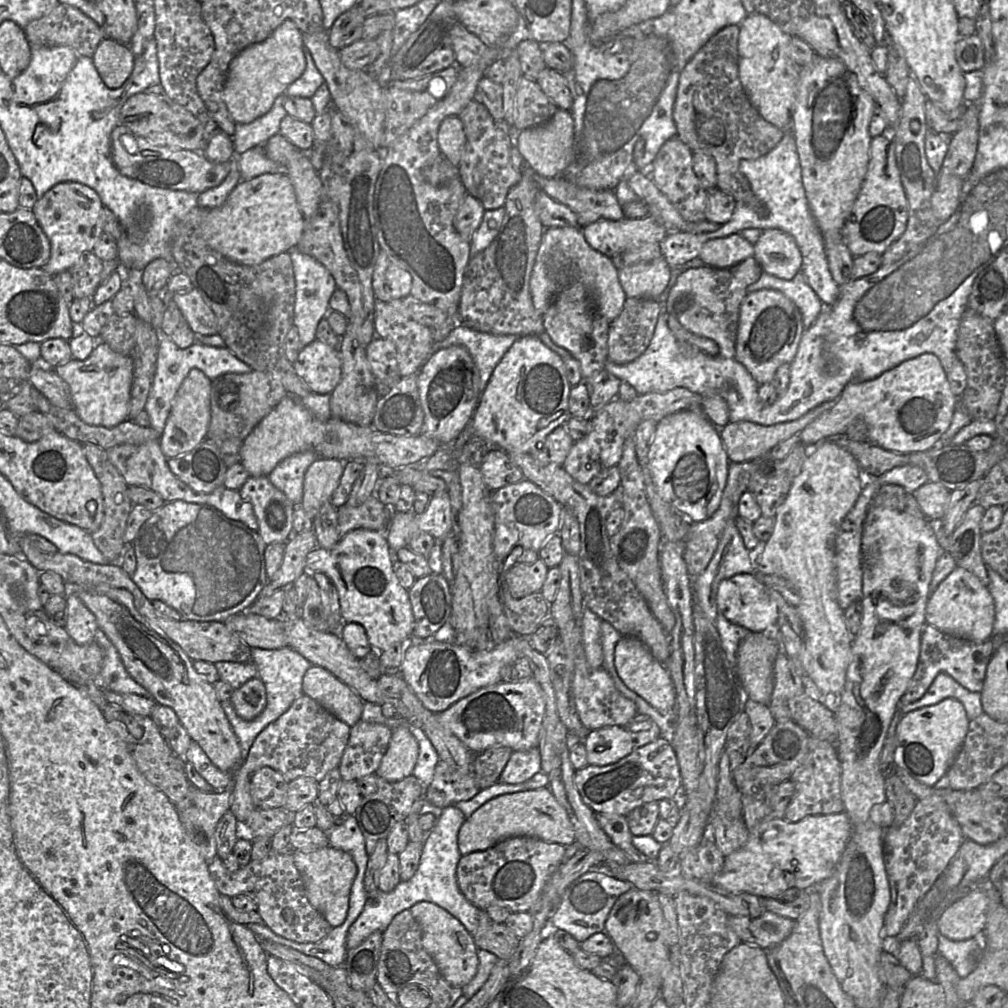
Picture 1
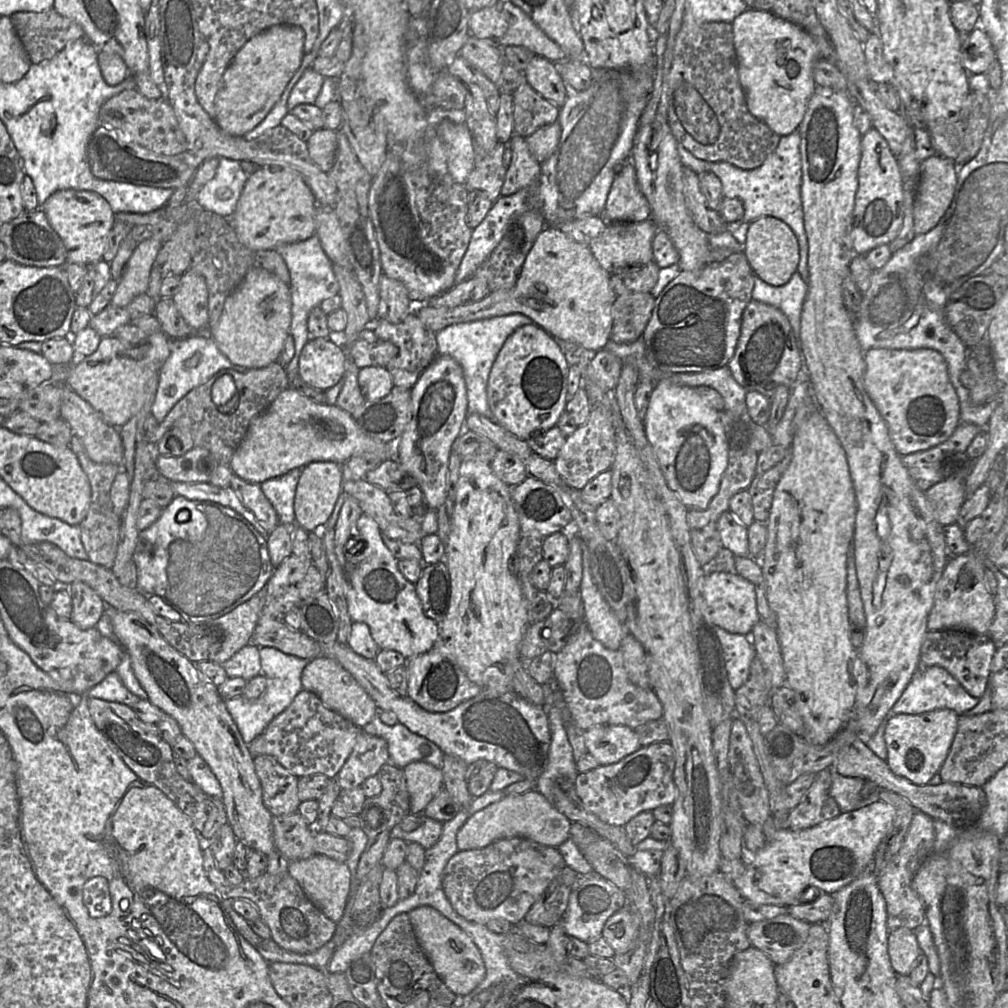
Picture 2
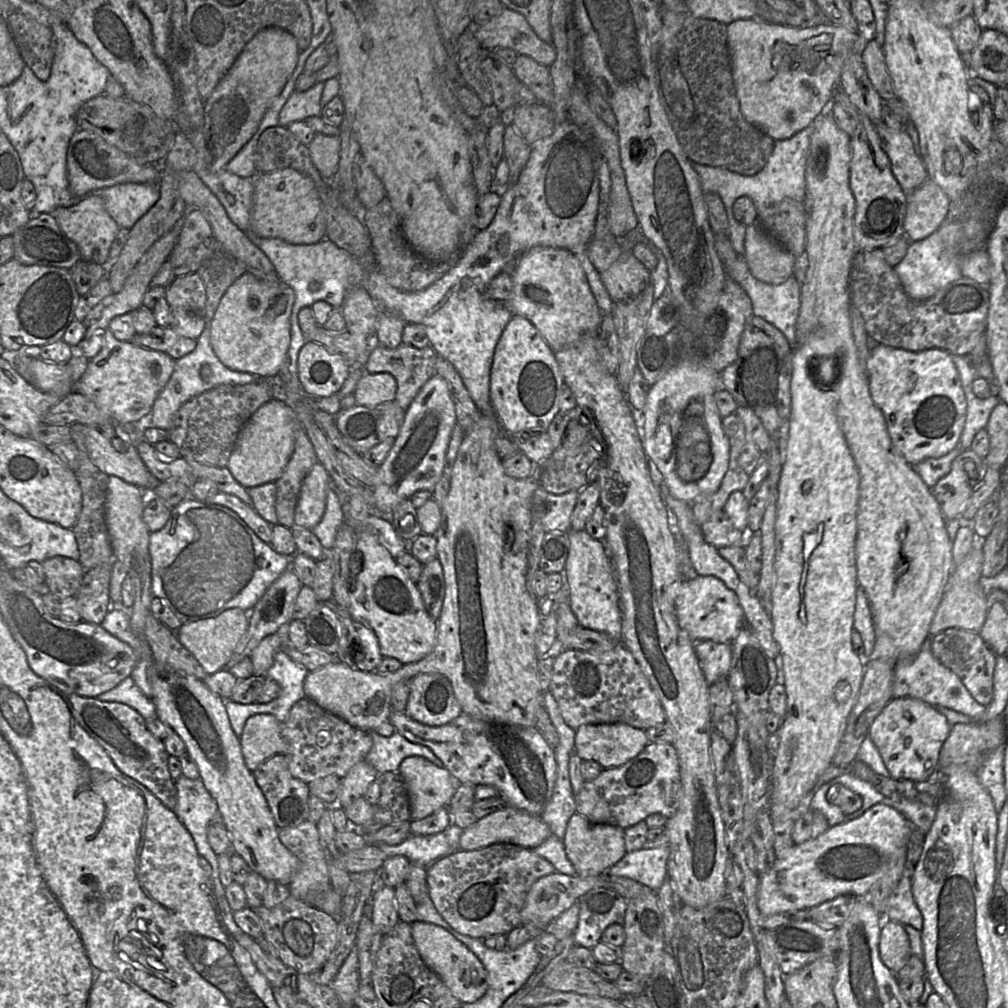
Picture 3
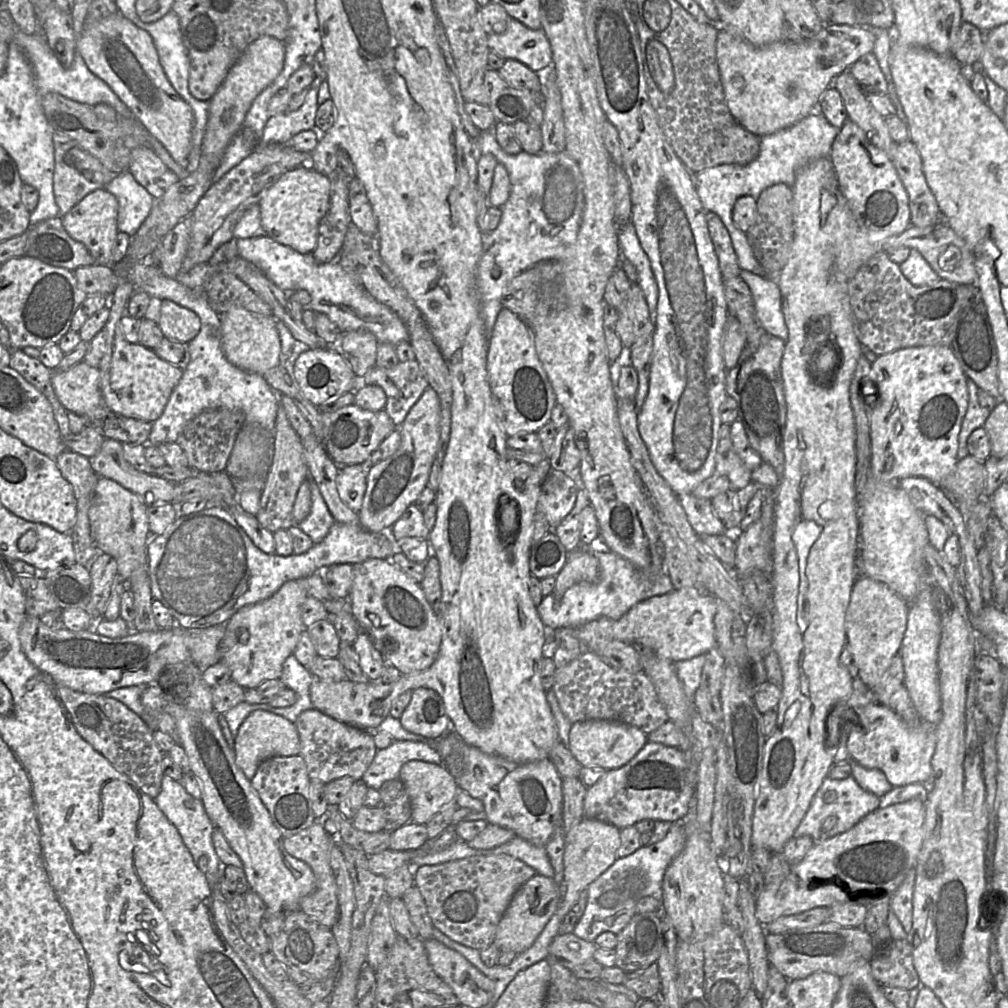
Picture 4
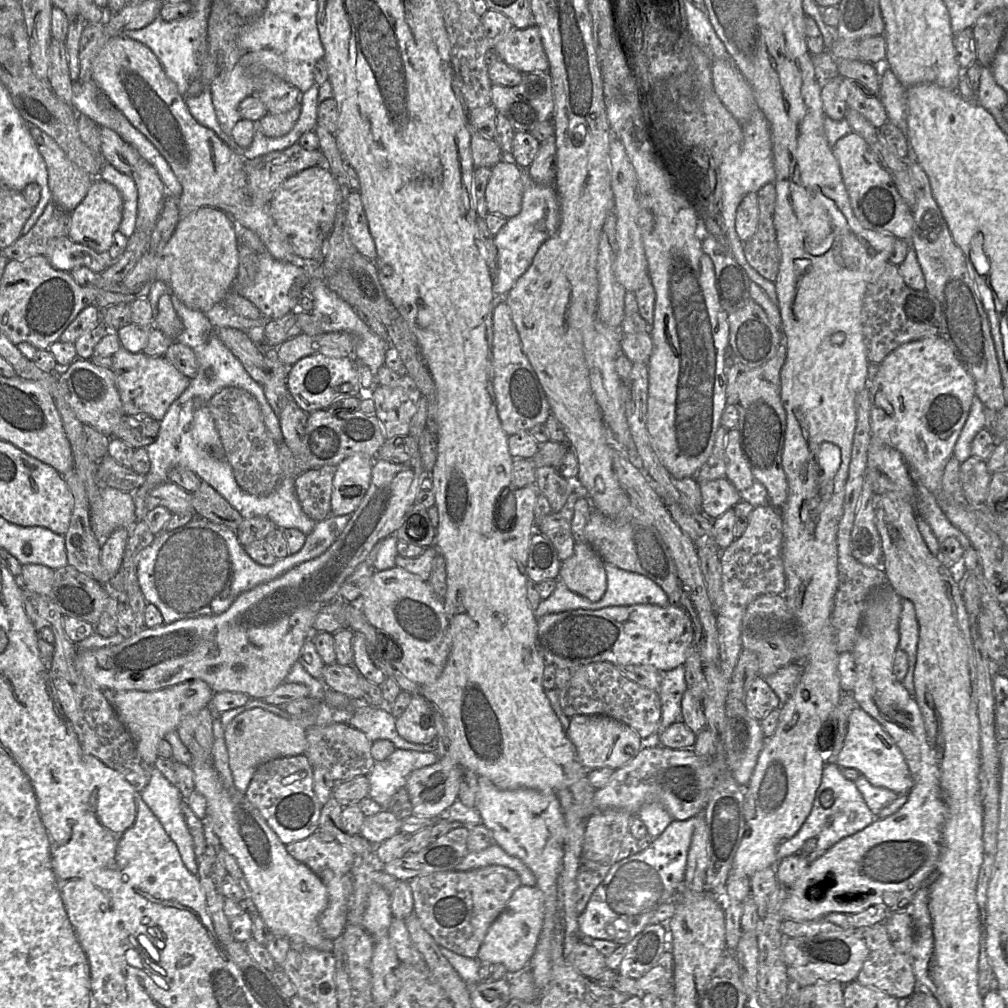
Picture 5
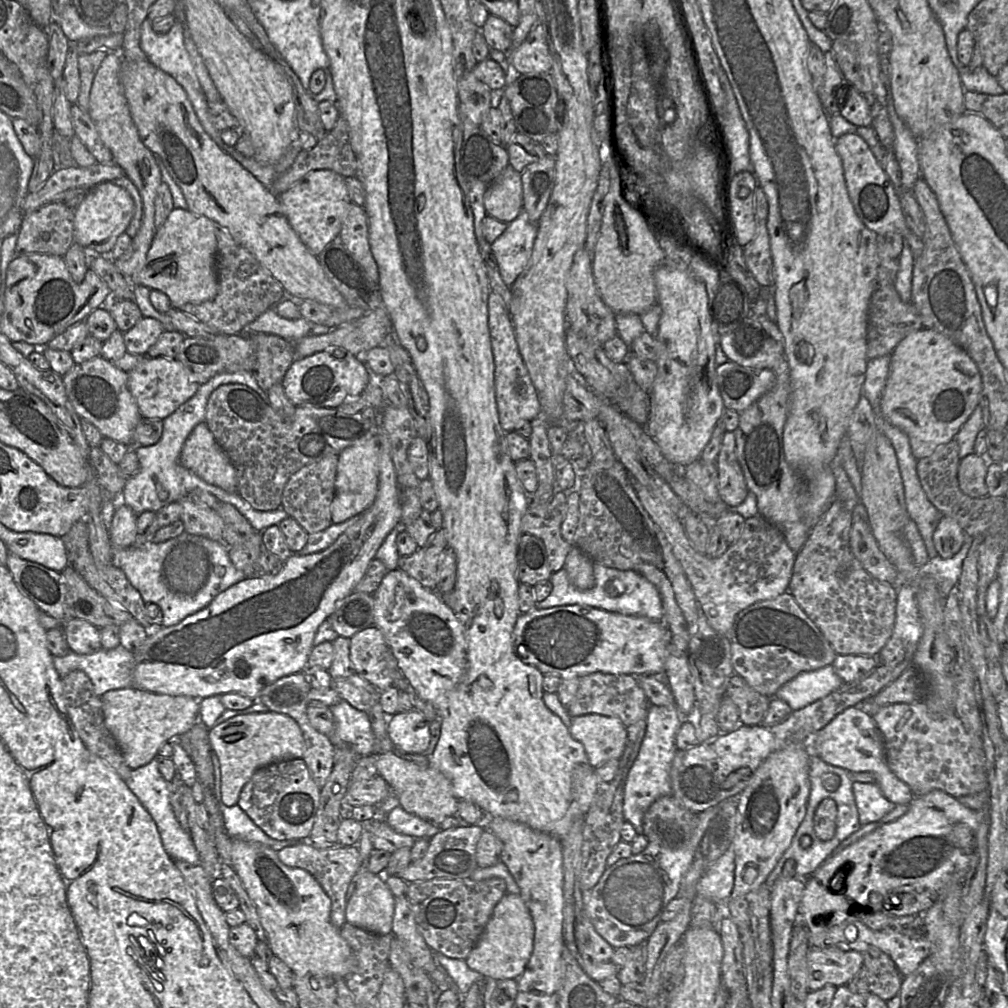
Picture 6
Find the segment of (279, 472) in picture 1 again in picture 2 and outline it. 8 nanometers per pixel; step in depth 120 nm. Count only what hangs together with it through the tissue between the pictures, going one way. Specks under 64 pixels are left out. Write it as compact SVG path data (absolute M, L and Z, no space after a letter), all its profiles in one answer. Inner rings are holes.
M295 468L260 484L263 493L273 505L280 524L285 526L295 524L294 499L302 469Z

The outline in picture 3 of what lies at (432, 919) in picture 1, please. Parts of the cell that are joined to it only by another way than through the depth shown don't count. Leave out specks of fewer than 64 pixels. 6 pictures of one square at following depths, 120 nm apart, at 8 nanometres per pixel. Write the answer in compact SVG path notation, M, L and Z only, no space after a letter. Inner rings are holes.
M411 923L412 936L424 963L434 971L461 1003L479 1000L488 989L488 976L478 957L450 932L436 924Z

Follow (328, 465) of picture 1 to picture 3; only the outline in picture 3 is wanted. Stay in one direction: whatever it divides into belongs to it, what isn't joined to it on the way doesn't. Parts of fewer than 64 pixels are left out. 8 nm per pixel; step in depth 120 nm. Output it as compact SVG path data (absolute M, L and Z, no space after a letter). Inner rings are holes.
M317 462L302 482L295 509L294 528L312 530L322 519L327 491L332 486L325 467Z

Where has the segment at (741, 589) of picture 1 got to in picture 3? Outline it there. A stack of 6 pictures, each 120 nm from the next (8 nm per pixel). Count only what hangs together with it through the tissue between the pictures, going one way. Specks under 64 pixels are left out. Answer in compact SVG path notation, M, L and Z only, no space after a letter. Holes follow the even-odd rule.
M711 575L680 579L680 588L675 599L675 613L679 626L693 641L731 643L744 628L744 613L736 594L723 581Z

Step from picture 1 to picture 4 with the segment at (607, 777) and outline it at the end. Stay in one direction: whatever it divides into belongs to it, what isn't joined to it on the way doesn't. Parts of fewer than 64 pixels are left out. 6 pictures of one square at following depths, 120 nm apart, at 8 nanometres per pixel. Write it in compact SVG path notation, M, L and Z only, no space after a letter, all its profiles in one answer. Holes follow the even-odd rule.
M647 742L628 763L618 769L608 770L594 785L587 788L583 815L584 818L603 821L619 829L634 826L643 819L674 823L689 812L695 791L694 765L686 751Z

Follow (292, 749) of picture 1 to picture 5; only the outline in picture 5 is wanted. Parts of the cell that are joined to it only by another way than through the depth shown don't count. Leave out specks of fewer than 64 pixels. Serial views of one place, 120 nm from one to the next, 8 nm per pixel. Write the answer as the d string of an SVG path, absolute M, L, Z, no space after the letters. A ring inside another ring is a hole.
M345 723L309 727L306 740L305 755L312 767L325 769L335 782L367 776L376 762L371 754L372 742L362 731Z

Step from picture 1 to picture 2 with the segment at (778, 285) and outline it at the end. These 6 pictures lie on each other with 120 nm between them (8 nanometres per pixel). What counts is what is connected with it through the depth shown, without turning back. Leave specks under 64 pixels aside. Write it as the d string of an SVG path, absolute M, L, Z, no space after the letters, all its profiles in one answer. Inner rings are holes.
M796 270L784 285L774 286L755 275L752 298L780 309L788 318L799 343L802 307L807 295L807 282Z

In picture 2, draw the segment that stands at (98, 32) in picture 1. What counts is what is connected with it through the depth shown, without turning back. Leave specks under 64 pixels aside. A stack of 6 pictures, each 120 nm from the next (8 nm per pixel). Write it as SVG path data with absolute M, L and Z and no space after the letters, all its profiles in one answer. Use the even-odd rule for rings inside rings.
M52 8L42 12L16 12L10 19L32 64L52 59L71 41L87 39L79 24Z

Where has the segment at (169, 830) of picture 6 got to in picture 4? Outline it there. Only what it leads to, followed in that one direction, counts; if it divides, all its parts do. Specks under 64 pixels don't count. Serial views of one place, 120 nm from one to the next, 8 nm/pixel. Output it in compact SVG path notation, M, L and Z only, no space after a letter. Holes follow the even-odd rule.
M163 776L161 790L153 800L168 821L178 830L184 844L193 857L195 865L199 867L199 858L201 856L206 855L208 857L207 881L212 891L219 888L221 892L221 881L225 866L222 864L214 848L213 832L215 826L207 815L202 800L192 797L180 781L175 781L168 776Z

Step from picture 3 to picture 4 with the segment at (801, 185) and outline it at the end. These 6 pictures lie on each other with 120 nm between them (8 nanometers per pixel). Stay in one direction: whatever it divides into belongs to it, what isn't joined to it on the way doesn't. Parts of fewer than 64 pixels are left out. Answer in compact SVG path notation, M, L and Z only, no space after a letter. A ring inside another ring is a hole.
M817 105L812 114L793 126L760 137L759 154L752 162L746 165L720 164L693 174L703 208L706 212L717 214L727 228L741 269L760 276L768 276L756 259L746 233L738 229L733 221L732 211L735 201L745 195L757 199L764 189L774 184L783 183L792 186L798 169L821 157L829 157L839 131L839 128L831 125L821 114Z

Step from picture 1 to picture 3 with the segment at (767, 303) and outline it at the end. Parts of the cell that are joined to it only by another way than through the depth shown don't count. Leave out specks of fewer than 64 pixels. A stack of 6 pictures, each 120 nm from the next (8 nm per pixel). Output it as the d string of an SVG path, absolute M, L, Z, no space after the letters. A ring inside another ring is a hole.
M752 315L741 335L737 358L720 374L722 386L732 394L738 405L751 408L755 412L769 433L769 437L778 431L790 414L792 354L793 348L778 328L765 319Z

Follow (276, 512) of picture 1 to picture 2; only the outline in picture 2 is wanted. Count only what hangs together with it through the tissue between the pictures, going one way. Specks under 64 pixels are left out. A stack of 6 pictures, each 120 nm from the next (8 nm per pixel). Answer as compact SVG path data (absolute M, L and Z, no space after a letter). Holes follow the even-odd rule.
M233 475L229 487L238 494L245 508L253 513L268 533L280 525L278 515L263 493L260 484L249 483Z

